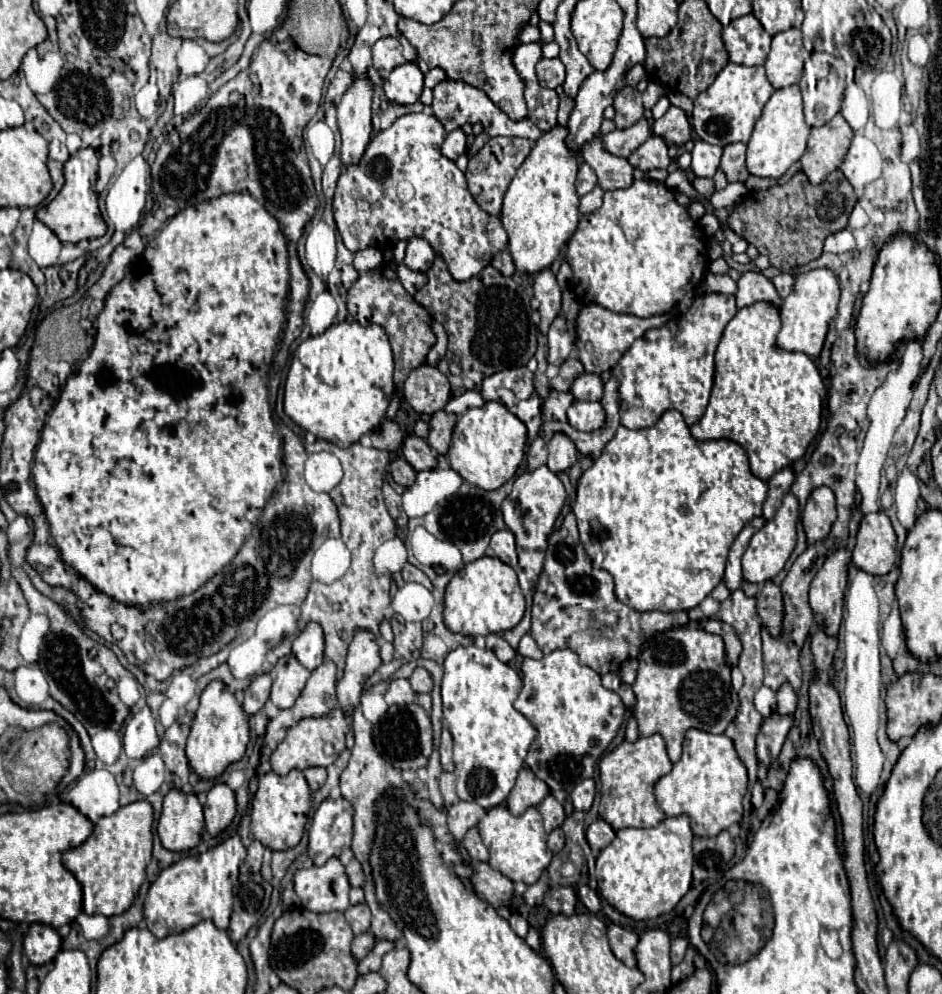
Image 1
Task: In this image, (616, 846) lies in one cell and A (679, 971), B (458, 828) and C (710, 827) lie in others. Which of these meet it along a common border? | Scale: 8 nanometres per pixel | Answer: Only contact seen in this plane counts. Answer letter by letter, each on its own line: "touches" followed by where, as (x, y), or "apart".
A: apart
B: apart
C: touches (689, 821)

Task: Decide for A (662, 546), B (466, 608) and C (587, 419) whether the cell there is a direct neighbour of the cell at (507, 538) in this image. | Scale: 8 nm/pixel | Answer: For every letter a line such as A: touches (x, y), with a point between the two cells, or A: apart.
A: apart
B: touches (505, 562)
C: apart

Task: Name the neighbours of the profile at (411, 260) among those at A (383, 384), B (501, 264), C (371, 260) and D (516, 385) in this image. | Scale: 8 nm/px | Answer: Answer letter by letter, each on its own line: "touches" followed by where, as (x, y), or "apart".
A: apart
B: apart
C: apart
D: apart

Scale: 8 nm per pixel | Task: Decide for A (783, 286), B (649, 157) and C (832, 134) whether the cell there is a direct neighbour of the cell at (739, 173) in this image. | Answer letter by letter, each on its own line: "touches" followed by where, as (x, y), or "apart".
A: apart
B: apart
C: apart

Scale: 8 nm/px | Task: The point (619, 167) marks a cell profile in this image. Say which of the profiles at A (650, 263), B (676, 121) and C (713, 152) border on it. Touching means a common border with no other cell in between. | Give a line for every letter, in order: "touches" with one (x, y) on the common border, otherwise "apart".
A: touches (620, 188)
B: apart
C: apart

